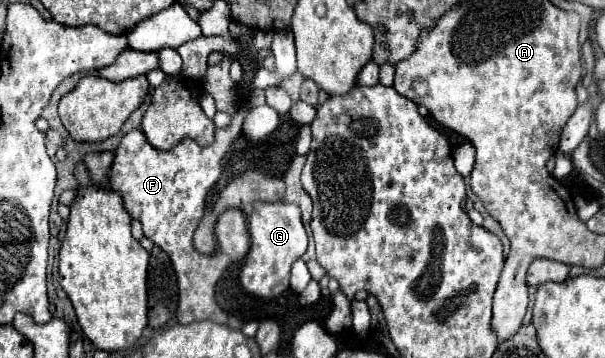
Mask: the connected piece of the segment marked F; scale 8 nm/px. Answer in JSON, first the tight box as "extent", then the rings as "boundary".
{"extent":[109,89,266,324],"boundary":[[[254,89],[249,96],[249,105],[241,108],[233,115],[233,122],[227,128],[219,128],[215,132],[215,142],[207,148],[195,144],[193,140],[181,140],[173,150],[163,152],[153,148],[143,132],[131,130],[123,136],[113,166],[109,170],[109,186],[113,192],[121,194],[123,206],[131,218],[143,224],[143,232],[149,240],[153,240],[161,250],[165,250],[175,266],[175,274],[179,280],[179,308],[177,320],[179,324],[191,324],[201,320],[213,320],[217,324],[227,324],[227,314],[215,302],[215,284],[233,260],[241,260],[249,242],[245,238],[233,240],[233,248],[225,250],[225,256],[215,254],[199,254],[193,248],[193,232],[199,226],[205,214],[205,200],[211,186],[221,176],[221,160],[225,152],[231,148],[233,140],[242,132],[243,120],[253,106],[266,104],[265,91]]]}

